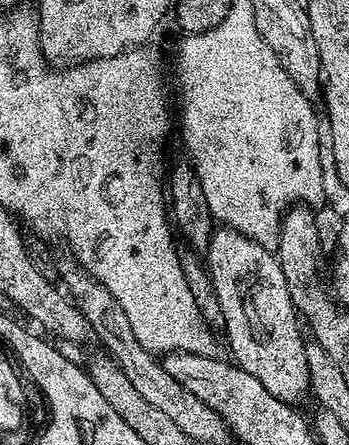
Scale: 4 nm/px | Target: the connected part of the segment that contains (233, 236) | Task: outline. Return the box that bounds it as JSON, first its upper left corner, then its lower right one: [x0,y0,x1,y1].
[204,226,311,404]

